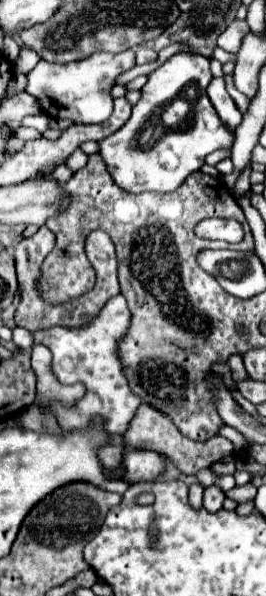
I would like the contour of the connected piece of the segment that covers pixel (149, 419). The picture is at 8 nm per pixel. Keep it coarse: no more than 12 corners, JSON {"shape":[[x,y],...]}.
{"shape":[[142,403],[124,435],[126,447],[168,455],[196,475],[236,455],[232,441],[184,437],[172,419]]}

